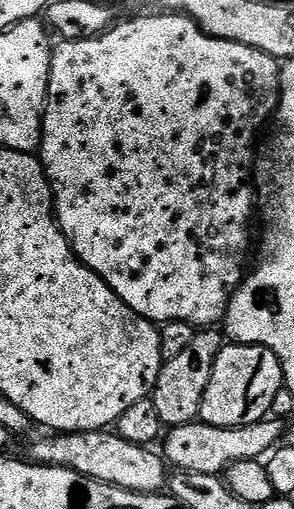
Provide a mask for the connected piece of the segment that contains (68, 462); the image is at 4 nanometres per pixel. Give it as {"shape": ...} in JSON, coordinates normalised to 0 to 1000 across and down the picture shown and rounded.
{"shape":[[[391,847],[320,851],[187,851],[146,855],[136,866],[105,874],[109,908],[139,914],[194,914],[204,921],[245,921],[320,945],[354,945],[446,969],[541,969],[571,951],[575,914],[524,880],[439,870]]]}

